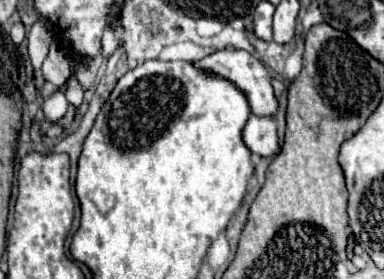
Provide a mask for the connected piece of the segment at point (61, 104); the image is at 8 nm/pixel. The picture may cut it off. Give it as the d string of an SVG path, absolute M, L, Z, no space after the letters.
M57 89L51 97L45 99L45 103L43 103L43 115L45 115L45 119L55 123L55 121L59 121L67 113L67 107L69 107L69 101L65 99L65 93Z

